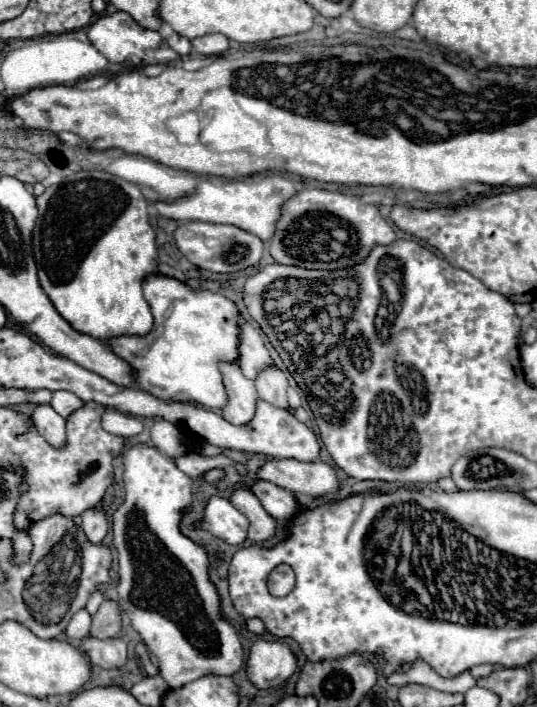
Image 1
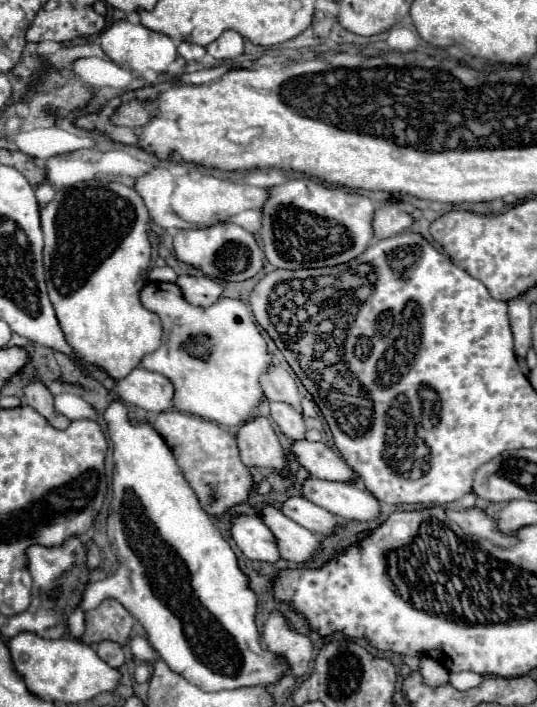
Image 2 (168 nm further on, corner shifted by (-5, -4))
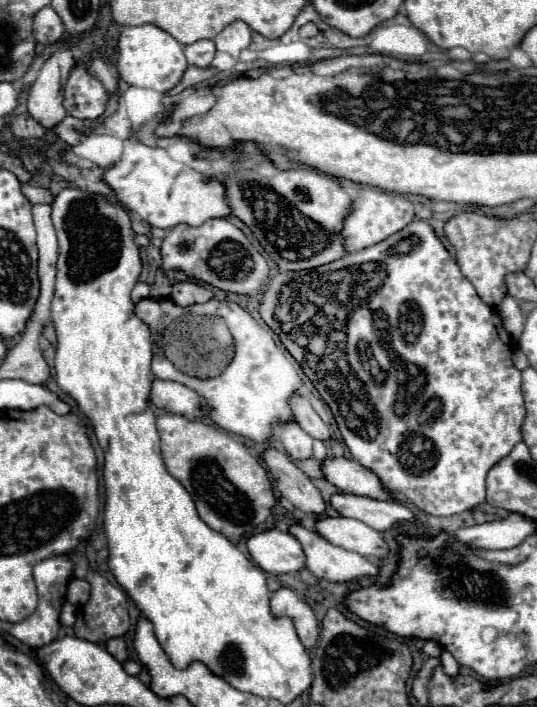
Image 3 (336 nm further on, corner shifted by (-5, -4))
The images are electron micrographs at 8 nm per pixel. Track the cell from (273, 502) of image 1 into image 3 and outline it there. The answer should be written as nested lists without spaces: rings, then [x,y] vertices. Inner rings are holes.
[[[321,517],[317,521],[317,531],[323,535],[329,543],[343,547],[347,551],[355,551],[365,557],[377,557],[385,559],[389,553],[389,547],[383,539],[383,535],[369,525],[349,519],[349,517]]]

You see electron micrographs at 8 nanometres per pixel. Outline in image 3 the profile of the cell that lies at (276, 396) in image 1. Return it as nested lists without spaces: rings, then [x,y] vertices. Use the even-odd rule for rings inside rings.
[[[281,423],[279,437],[291,459],[313,457],[313,439],[297,423]]]

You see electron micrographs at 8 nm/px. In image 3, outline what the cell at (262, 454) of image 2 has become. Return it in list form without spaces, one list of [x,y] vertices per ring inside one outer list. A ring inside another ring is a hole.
[[[267,449],[265,463],[269,473],[277,479],[277,489],[303,513],[313,513],[321,517],[325,513],[325,499],[311,479],[293,463],[291,457],[277,449]]]

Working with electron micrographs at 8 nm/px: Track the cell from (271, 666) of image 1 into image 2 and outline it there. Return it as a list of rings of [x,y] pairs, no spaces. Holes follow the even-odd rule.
[[[279,613],[269,615],[261,637],[271,653],[285,659],[295,677],[301,677],[307,671],[311,661],[311,641],[305,635],[289,629]]]

